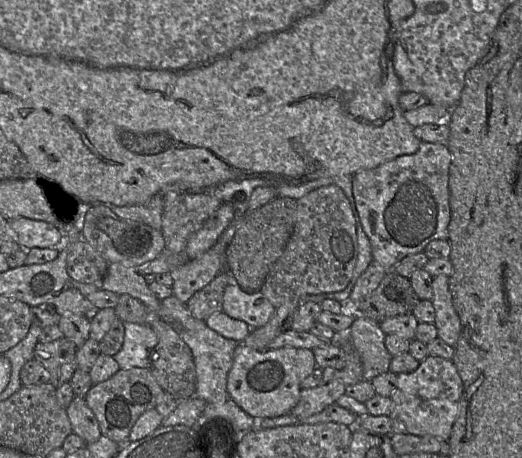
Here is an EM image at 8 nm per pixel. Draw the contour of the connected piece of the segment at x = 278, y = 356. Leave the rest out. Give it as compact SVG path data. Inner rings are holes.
M238 343L227 375L229 396L253 418L273 418L290 413L300 398L300 383L317 367L313 351L282 347L257 351Z

